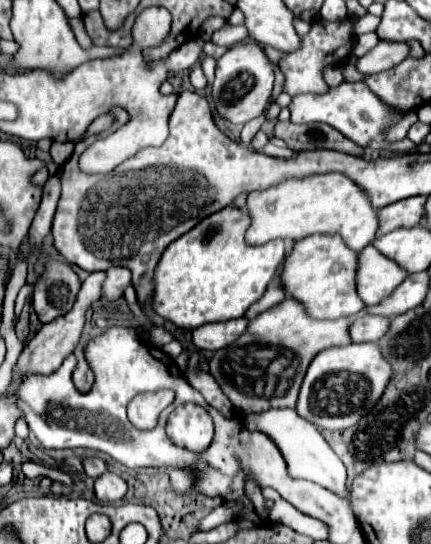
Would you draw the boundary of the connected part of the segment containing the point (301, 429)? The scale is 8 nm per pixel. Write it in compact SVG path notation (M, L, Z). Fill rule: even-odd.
M269 409L263 413L251 413L247 415L247 429L265 433L271 441L275 441L277 449L281 449L283 459L287 461L287 473L293 479L307 479L313 481L345 499L349 499L349 489L345 485L347 473L341 459L333 453L329 443L323 439L323 435L317 431L315 425L305 421L295 413L295 409Z

